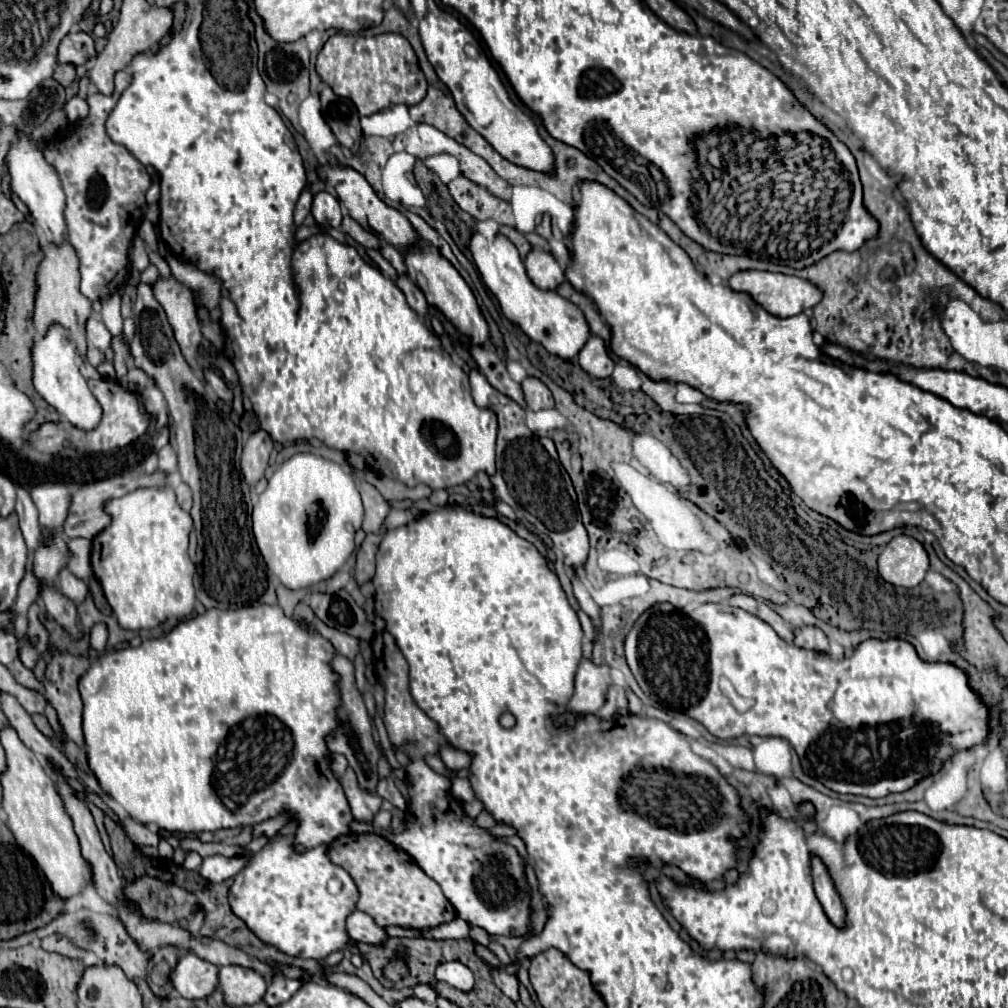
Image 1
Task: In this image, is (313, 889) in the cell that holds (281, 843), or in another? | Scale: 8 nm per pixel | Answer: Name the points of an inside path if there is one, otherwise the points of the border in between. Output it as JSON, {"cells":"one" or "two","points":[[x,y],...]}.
{"cells":"one","points":[[282,864]]}

